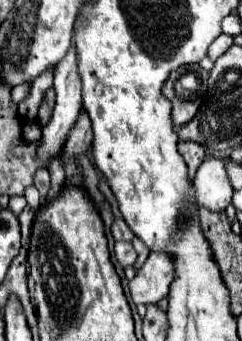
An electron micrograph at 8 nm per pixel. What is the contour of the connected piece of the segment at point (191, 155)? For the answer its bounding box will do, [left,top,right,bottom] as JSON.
[178,141,204,181]

